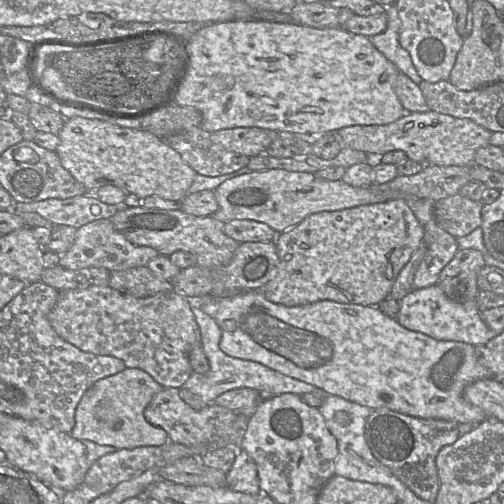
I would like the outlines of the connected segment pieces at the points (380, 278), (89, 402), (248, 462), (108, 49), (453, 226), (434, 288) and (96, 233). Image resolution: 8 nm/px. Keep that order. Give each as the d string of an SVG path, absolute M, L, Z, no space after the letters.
M404 199L311 214L277 235L275 243L279 256L278 264L262 293L269 301L288 307L320 300L378 306L389 298L395 279L421 246L423 239L423 225Z
M125 367L117 374L96 381L86 390L76 407L71 436L81 442L89 440L117 450L166 445L170 441L168 434L150 424L144 416L145 408L162 389L163 386L139 368Z
M237 448L232 467L227 472L227 486L232 490L248 494L260 494L258 470L255 461L243 449Z
M146 36L76 50L44 45L32 59L31 76L44 95L58 103L131 116L154 108L181 66L180 48L174 39Z
M457 193L434 203L433 216L438 225L455 238L467 236L482 224L482 201Z
M438 284L413 289L404 296L400 300L397 321L408 330L421 332L436 340L458 341L477 346L486 344L495 337L495 333L482 320L476 301L455 302L444 293Z
M99 219L77 229L72 247L61 255L60 265L74 271L102 267L112 272L147 266L149 261L158 255L159 253L152 247L132 244L114 228L110 219Z

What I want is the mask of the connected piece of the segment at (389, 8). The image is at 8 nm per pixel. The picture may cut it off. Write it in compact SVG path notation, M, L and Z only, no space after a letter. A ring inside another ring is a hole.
M395 4L386 5L387 28L380 34L368 37L379 50L401 73L407 75L418 86L423 79L417 73L410 54L399 43L399 29L401 26Z

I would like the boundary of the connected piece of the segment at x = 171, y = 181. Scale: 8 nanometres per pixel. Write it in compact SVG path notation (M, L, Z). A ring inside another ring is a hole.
M75 116L65 119L58 137L60 143L56 153L62 166L86 188L87 193L113 185L139 198L155 195L181 202L189 194L197 175L165 139L143 129L125 128L99 119Z

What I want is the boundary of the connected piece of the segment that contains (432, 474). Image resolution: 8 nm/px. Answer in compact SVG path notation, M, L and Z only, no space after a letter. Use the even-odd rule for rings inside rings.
M387 408L374 409L367 419L365 437L374 457L387 466L418 498L435 502L439 491L436 457L441 448L459 438L459 424L441 419L421 419Z

